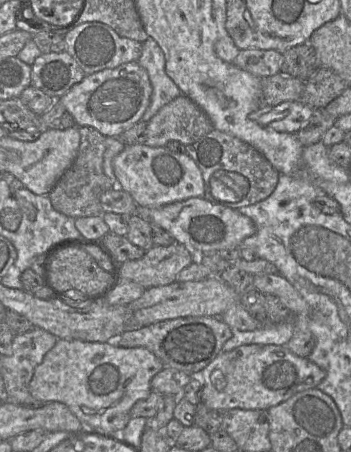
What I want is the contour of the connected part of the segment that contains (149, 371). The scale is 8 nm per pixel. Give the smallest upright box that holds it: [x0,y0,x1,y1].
[29,339,163,435]

